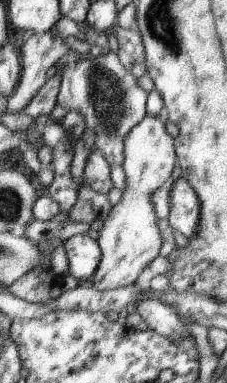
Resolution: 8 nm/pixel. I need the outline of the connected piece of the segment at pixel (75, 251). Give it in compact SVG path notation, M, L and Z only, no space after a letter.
M85 233L73 235L62 245L68 259L68 274L77 279L79 284L87 284L101 258L97 243Z

